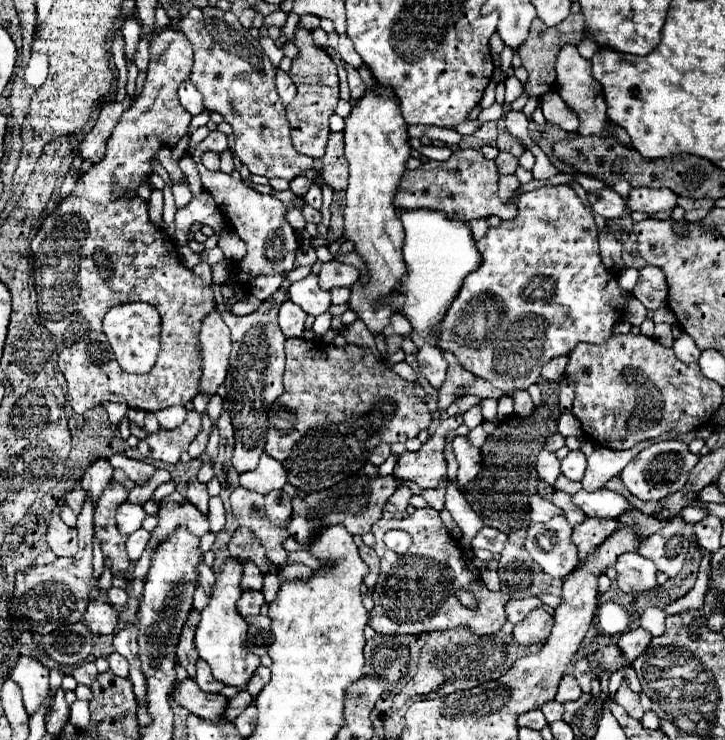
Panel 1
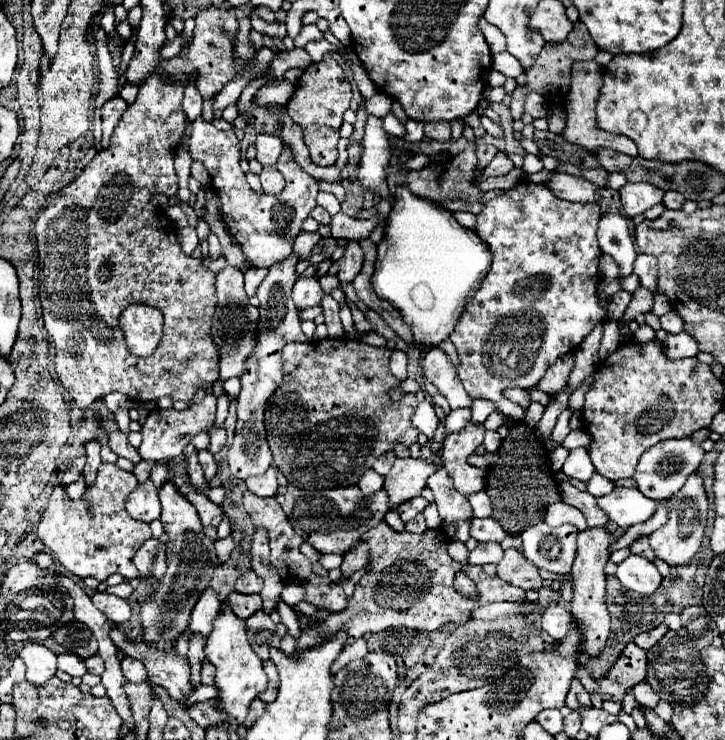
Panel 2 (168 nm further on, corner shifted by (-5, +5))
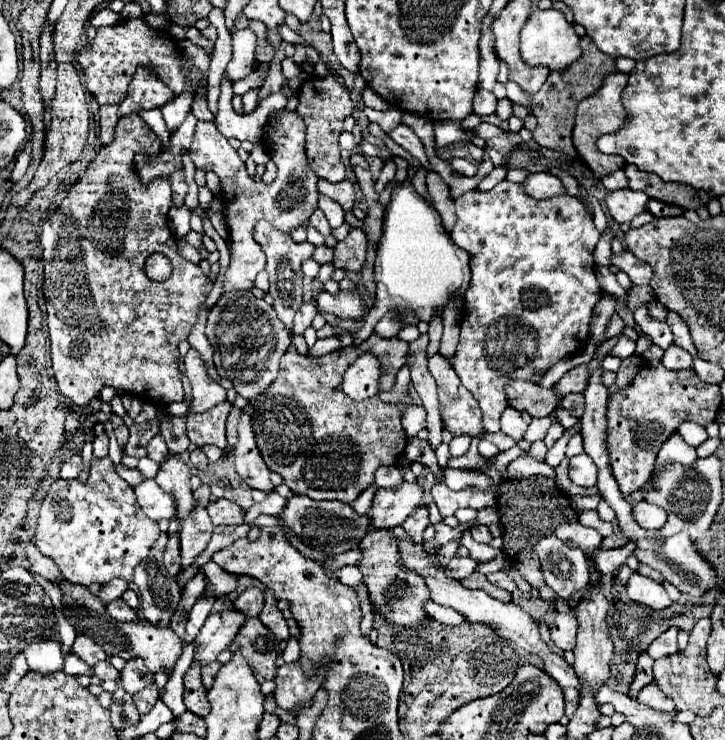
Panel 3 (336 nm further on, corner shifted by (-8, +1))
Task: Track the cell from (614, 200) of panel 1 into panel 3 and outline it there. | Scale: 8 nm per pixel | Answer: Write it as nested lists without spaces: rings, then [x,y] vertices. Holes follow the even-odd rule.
[[[536,172],[530,174],[528,180],[522,184],[524,190],[532,196],[532,198],[552,198],[558,194],[566,194],[566,188],[562,186],[562,180],[550,172]]]

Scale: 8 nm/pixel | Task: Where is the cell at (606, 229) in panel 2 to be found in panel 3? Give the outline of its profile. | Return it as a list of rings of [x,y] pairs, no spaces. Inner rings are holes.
[[[640,304],[636,310],[634,310],[634,320],[636,324],[642,328],[644,334],[648,334],[652,338],[654,344],[658,344],[660,348],[668,348],[672,342],[674,342],[674,336],[670,332],[670,326],[666,322],[660,322],[660,320],[654,320],[650,314],[648,314],[648,306]]]

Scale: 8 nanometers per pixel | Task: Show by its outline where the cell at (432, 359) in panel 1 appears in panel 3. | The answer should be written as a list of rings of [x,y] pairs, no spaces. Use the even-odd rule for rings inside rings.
[[[436,354],[428,360],[428,370],[438,384],[440,412],[442,412],[444,426],[454,436],[460,436],[460,434],[478,436],[480,432],[484,432],[480,406],[458,380],[456,372],[450,366],[450,360]]]

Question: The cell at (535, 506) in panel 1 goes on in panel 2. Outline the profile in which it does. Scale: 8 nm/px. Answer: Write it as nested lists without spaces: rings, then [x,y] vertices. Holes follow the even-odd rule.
[[[565,502],[549,504],[549,508],[547,508],[547,512],[545,512],[545,522],[547,522],[549,526],[553,526],[553,528],[563,526],[563,524],[573,524],[573,526],[575,526],[577,530],[581,530],[581,532],[589,528],[587,522],[585,522],[585,516],[583,516],[577,508],[569,506],[569,504],[565,504]]]

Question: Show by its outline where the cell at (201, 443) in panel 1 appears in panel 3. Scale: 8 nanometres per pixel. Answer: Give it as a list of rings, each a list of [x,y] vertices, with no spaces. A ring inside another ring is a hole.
[[[202,484],[198,490],[194,490],[196,508],[194,512],[184,520],[180,530],[180,550],[182,550],[182,566],[190,566],[198,554],[204,552],[208,546],[214,524],[210,522],[210,516],[206,512],[206,506],[210,502],[210,486]]]

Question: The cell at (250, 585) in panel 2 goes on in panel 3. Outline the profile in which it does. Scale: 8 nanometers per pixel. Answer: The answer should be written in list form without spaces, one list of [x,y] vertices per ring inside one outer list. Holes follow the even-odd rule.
[[[246,588],[234,602],[234,608],[244,612],[246,616],[258,616],[264,606],[264,596],[262,590],[258,588]]]

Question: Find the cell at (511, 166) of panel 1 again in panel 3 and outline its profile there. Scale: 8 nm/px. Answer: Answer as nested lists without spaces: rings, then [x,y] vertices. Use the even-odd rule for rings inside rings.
[[[494,168],[494,170],[478,184],[478,190],[488,192],[488,190],[492,190],[498,182],[502,182],[504,178],[506,178],[506,168]]]

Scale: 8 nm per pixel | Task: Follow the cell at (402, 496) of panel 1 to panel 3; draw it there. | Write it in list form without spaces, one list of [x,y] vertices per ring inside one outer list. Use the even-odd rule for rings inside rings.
[[[418,506],[410,518],[406,518],[406,522],[402,524],[402,528],[412,536],[414,544],[422,544],[422,532],[424,528],[430,524],[428,520],[428,508],[426,506]]]

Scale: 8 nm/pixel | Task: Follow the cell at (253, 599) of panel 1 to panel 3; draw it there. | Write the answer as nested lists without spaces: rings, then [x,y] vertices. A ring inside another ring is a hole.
[[[224,610],[218,614],[210,614],[196,636],[198,650],[194,654],[194,660],[202,664],[214,662],[216,656],[232,644],[244,620],[246,620],[246,614],[238,610]]]

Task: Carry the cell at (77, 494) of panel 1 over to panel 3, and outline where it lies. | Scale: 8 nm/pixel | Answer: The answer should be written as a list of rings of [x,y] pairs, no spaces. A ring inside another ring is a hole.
[[[80,454],[68,458],[68,460],[64,462],[64,466],[60,468],[60,478],[66,478],[66,480],[76,478],[78,472],[82,470],[82,466],[84,466],[84,464],[82,464],[82,456],[80,456]]]

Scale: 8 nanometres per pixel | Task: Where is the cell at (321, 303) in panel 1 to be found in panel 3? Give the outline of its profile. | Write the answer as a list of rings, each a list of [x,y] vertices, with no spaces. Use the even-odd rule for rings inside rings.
[[[314,300],[302,302],[300,310],[294,316],[294,334],[302,334],[312,324],[316,314],[318,314],[318,310],[316,310],[316,302]]]

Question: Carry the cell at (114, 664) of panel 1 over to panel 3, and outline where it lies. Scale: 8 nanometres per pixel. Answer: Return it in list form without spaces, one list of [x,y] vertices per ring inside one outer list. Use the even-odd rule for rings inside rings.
[[[132,658],[126,662],[126,666],[120,672],[122,686],[126,692],[136,694],[142,688],[146,688],[152,682],[152,672],[146,668],[146,664],[140,658]]]

